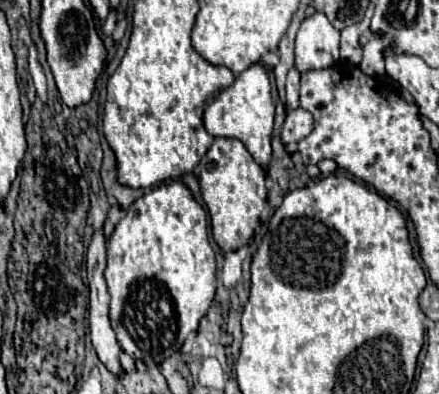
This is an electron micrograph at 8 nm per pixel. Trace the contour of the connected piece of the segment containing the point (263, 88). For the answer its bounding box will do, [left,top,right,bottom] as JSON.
[204,63,274,167]

